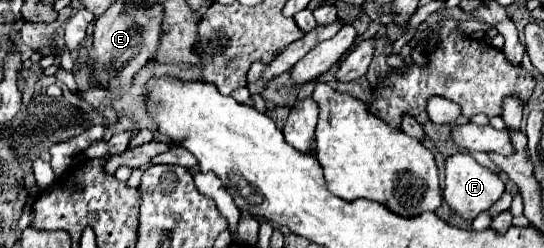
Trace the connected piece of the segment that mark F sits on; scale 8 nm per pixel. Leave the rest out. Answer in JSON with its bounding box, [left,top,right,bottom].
[444,153,504,221]

